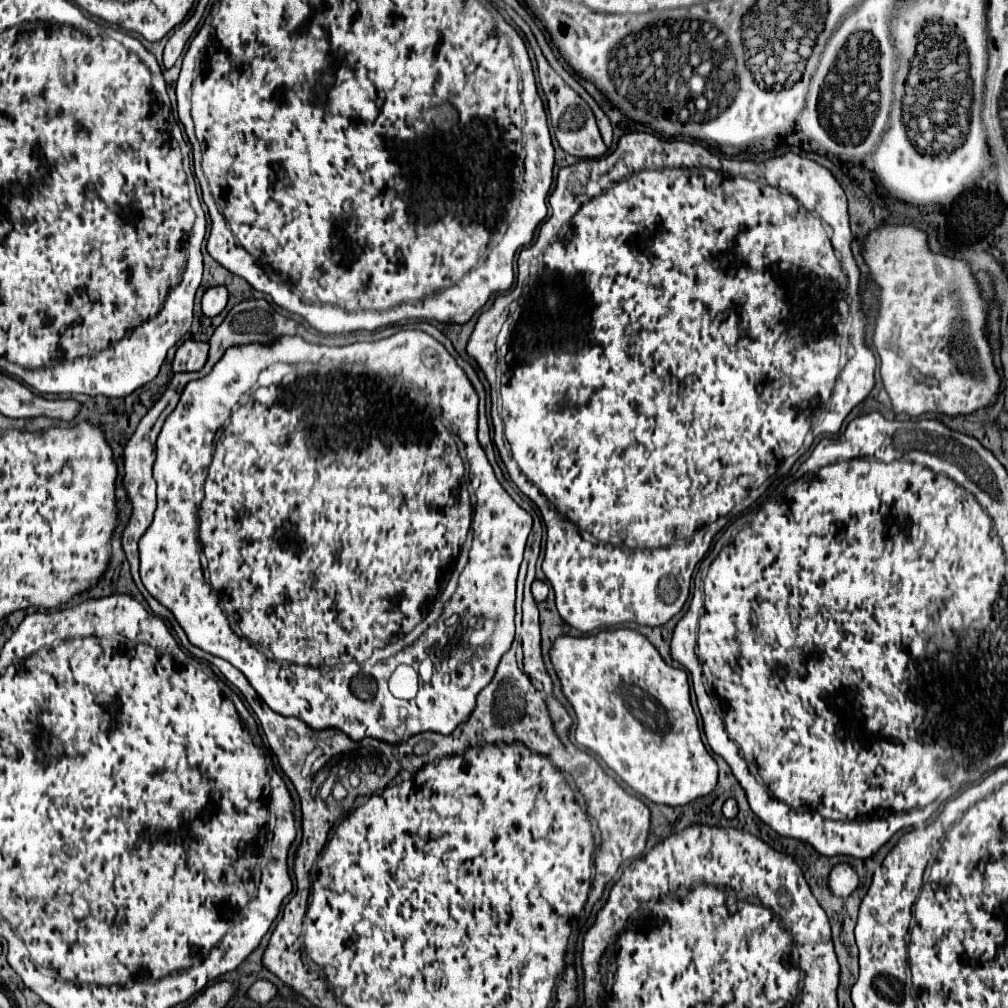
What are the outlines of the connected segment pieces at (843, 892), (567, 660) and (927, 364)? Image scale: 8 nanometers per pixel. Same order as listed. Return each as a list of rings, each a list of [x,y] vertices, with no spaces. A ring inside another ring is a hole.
[[[840,862],[828,876],[828,888],[838,898],[848,898],[860,886],[856,870],[848,862]]]
[[[618,628],[580,638],[558,636],[550,648],[550,660],[560,680],[562,694],[576,712],[576,744],[600,756],[636,794],[646,796],[656,804],[682,806],[716,788],[718,764],[702,744],[698,718],[690,704],[686,672],[668,666],[644,634],[632,628]]]
[[[882,224],[872,230],[862,240],[862,258],[870,270],[868,280],[880,288],[876,296],[878,310],[874,348],[880,356],[880,376],[890,396],[894,414],[918,418],[922,414],[934,412],[956,418],[994,406],[1002,378],[998,370],[994,370],[992,346],[984,334],[990,302],[982,298],[982,290],[972,274],[970,262],[934,254],[926,240],[926,232],[908,224]]]

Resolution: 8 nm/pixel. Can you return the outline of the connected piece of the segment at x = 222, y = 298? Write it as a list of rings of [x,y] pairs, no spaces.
[[[224,286],[208,288],[202,296],[202,312],[212,318],[224,310],[226,302],[228,302],[228,290]]]

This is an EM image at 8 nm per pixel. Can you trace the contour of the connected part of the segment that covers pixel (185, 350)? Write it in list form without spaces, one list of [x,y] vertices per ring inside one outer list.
[[[186,340],[174,356],[172,370],[174,372],[192,372],[200,370],[208,358],[208,344],[206,342],[196,342],[196,340]]]

